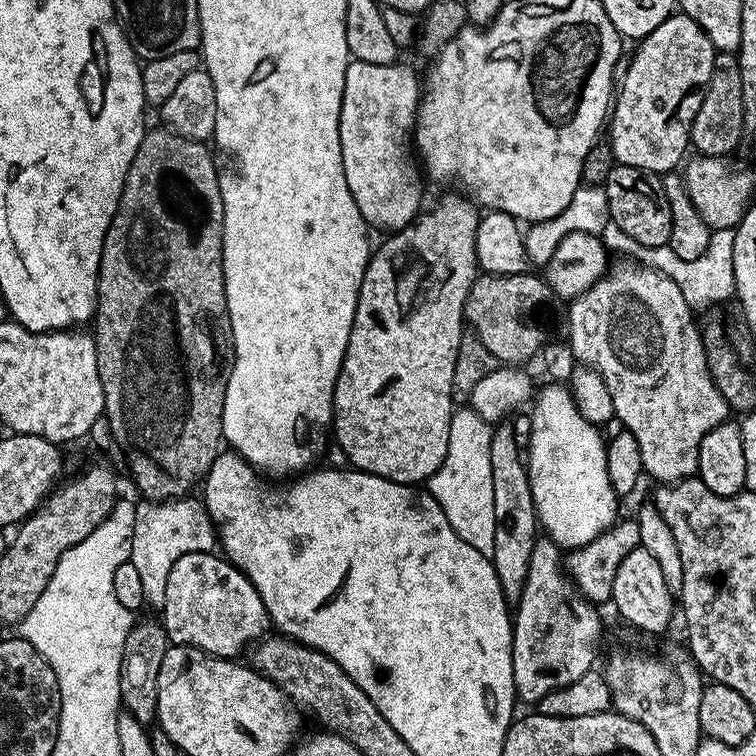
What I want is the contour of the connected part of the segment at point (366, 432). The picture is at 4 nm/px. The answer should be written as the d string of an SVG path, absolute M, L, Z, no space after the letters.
M467 195L444 196L440 204L432 209L421 211L420 215L406 228L391 233L388 240L380 249L371 253L366 274L362 278L362 286L358 294L358 306L354 310L354 326L350 330L350 342L346 346L344 361L336 379L336 389L332 395L332 426L334 444L344 451L347 463L353 469L369 472L375 476L386 478L390 482L423 485L446 458L446 446L450 442L450 422L454 411L454 397L452 394L452 379L454 378L454 358L458 358L458 342L466 334L464 319L464 303L470 294L470 286L476 281L478 267L475 256L475 232L481 220L481 213L477 205Z

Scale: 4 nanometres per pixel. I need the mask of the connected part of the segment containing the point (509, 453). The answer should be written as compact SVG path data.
M501 422L493 427L490 442L490 479L494 486L494 550L490 559L498 574L498 582L502 586L504 599L509 605L515 606L519 604L522 590L526 586L526 574L530 570L530 554L534 554L534 546L538 539L538 521L534 498L530 494L526 456L515 442L511 423Z

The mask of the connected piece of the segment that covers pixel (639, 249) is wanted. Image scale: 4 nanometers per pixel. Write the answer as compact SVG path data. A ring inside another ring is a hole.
M610 221L604 226L600 239L607 251L622 254L624 258L641 263L645 268L654 269L664 277L670 278L682 292L688 306L694 310L706 308L717 300L731 299L735 293L736 279L734 278L734 238L736 231L733 228L712 232L710 242L707 243L705 253L699 258L684 259L675 254L673 248L664 245L662 247L646 247L627 235L616 223Z

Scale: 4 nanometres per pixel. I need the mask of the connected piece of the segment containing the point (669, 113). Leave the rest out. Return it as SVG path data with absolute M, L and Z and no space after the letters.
M683 14L669 16L666 22L662 22L662 26L658 26L658 30L639 41L637 48L640 49L633 54L632 61L624 72L624 81L621 84L619 81L618 91L610 108L612 158L616 164L667 174L685 159L684 151L689 151L692 123L702 106L704 90L710 82L717 50L710 38L706 38L698 22Z

